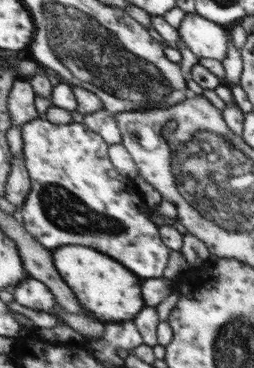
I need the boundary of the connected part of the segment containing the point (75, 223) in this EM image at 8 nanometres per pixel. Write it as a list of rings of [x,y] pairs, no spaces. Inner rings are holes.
[[[41,118],[23,126],[22,133],[33,188],[20,216],[30,235],[54,251],[74,243],[96,247],[120,260],[144,280],[164,277],[172,248],[164,242],[161,227],[152,221],[152,212],[138,193],[136,183],[132,183],[132,179],[124,176],[112,162],[111,144],[107,139],[83,121],[56,125]]]

